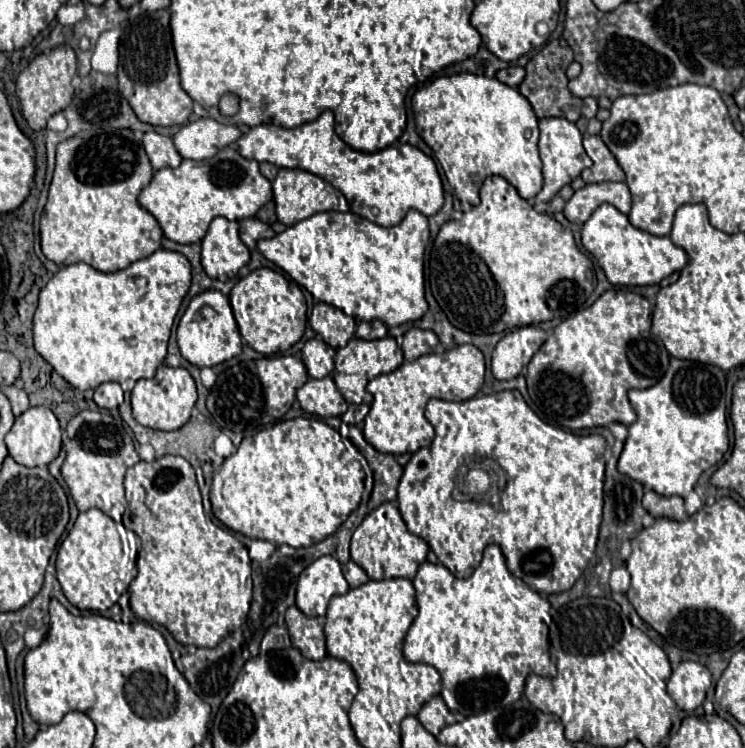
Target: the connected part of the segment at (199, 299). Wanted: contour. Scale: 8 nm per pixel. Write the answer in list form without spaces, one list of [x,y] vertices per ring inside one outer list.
[[[205,290],[197,294],[189,302],[185,314],[179,320],[177,344],[183,358],[199,368],[215,366],[241,354],[241,336],[239,336],[239,328],[237,328],[229,298],[219,290]]]

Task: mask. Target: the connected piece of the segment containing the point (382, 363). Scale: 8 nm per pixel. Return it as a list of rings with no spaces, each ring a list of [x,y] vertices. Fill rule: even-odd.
[[[353,336],[345,348],[337,350],[335,370],[331,376],[339,392],[345,396],[349,404],[371,404],[373,396],[367,392],[367,382],[381,374],[393,372],[401,362],[403,362],[403,350],[397,346],[395,338],[387,336],[381,340],[363,340],[363,338]]]

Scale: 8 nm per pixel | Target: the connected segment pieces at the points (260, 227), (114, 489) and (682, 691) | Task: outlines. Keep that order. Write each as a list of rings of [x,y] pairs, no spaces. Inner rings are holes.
[[[245,218],[245,220],[241,220],[239,222],[239,234],[241,234],[241,240],[247,244],[249,250],[255,248],[257,240],[275,236],[275,232],[271,230],[271,226],[265,224],[265,222],[261,222],[259,218]]]
[[[85,410],[79,412],[67,424],[65,452],[67,458],[61,466],[61,474],[69,486],[69,492],[79,508],[85,512],[89,508],[99,508],[107,516],[111,516],[117,524],[121,524],[121,516],[127,508],[123,478],[125,470],[139,462],[139,454],[135,452],[133,438],[125,430],[121,420],[115,420],[111,414]]]
[[[681,662],[667,682],[667,692],[681,710],[693,712],[697,706],[703,704],[709,686],[711,672],[703,664]]]

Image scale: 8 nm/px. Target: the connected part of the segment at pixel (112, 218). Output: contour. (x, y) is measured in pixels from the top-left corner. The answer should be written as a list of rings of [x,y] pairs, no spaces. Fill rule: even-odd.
[[[131,130],[79,132],[57,146],[57,164],[49,198],[41,214],[41,250],[57,266],[85,262],[101,272],[117,272],[161,248],[163,232],[157,220],[137,204],[139,192],[151,182],[153,168]]]

